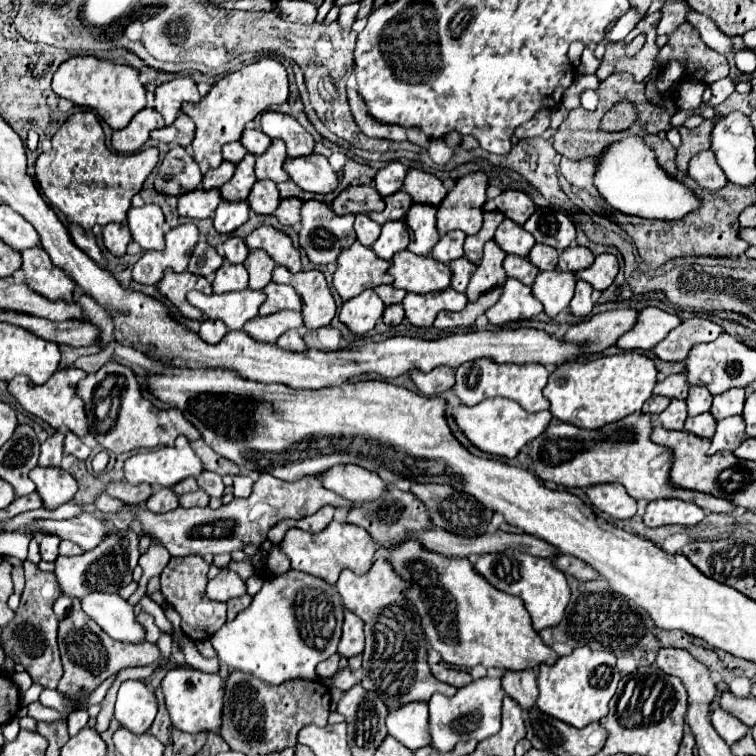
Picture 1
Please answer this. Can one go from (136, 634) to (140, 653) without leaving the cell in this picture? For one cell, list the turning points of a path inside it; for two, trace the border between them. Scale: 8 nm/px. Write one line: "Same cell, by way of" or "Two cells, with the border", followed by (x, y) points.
Two cells, with the border (80, 598), (80, 607), (111, 638), (134, 645), (146, 642)

